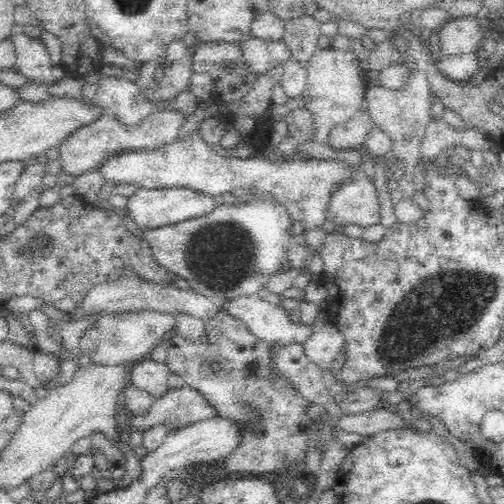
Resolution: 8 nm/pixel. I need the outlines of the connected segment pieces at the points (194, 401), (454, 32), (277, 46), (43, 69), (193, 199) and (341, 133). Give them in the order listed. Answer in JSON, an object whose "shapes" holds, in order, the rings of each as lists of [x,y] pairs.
{"shapes":[[[[184,385],[182,388],[171,388],[154,399],[145,413],[132,413],[126,420],[126,428],[132,432],[143,432],[158,424],[165,424],[177,429],[214,417],[214,408],[207,403],[202,394]]],[[[474,16],[451,19],[437,31],[438,52],[442,57],[466,53],[476,53],[483,40]]],[[[250,36],[248,40],[237,42],[241,57],[244,59],[246,70],[253,74],[263,73],[275,64],[282,64],[290,52],[282,41],[267,42],[260,38]]],[[[28,31],[11,34],[10,43],[16,49],[14,69],[28,77],[30,82],[50,86],[62,77],[68,76],[60,65],[50,62],[49,54],[40,39],[30,38]]],[[[139,188],[132,196],[128,196],[127,213],[137,228],[144,232],[202,216],[209,213],[215,206],[213,196],[188,188]]],[[[361,108],[350,120],[332,128],[327,134],[326,142],[338,151],[361,147],[373,124],[366,108]]]]}

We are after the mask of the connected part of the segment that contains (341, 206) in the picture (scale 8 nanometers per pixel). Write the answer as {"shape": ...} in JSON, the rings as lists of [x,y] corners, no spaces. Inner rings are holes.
{"shape":[[[357,171],[354,179],[342,184],[330,198],[327,219],[342,227],[356,224],[368,228],[380,222],[380,199],[375,179]]]}

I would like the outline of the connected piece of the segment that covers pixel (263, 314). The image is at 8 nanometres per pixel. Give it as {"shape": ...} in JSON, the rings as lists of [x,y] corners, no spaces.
{"shape":[[[258,294],[226,300],[222,308],[242,320],[255,337],[267,344],[300,344],[312,329],[310,325],[292,322],[290,314],[275,299],[262,299]]]}

